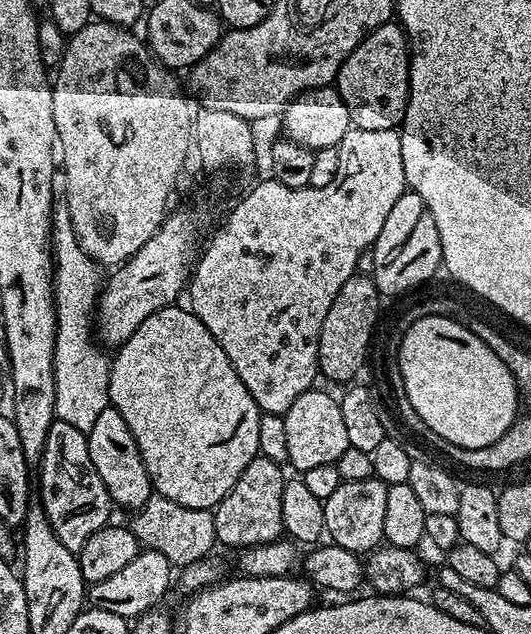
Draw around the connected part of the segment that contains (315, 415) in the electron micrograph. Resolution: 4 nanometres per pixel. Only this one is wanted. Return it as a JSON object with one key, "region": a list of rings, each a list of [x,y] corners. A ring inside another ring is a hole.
{"region":[[[311,389],[300,393],[296,401],[292,401],[292,409],[282,416],[284,421],[284,438],[288,440],[288,463],[298,473],[308,469],[316,469],[320,465],[337,464],[340,453],[351,445],[348,432],[344,426],[342,404],[326,391]]]}

